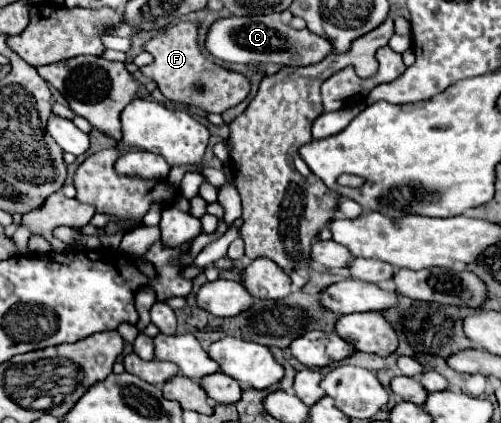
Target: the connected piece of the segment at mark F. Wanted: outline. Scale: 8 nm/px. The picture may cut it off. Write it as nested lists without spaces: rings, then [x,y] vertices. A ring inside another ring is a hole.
[[[179,22],[163,32],[157,32],[143,44],[143,50],[153,56],[153,62],[149,66],[143,66],[141,72],[153,78],[163,96],[173,102],[183,102],[205,112],[223,114],[225,110],[243,102],[251,90],[249,80],[241,72],[233,72],[203,56],[199,48],[199,22]],[[197,82],[203,82],[203,92],[195,90]]]

